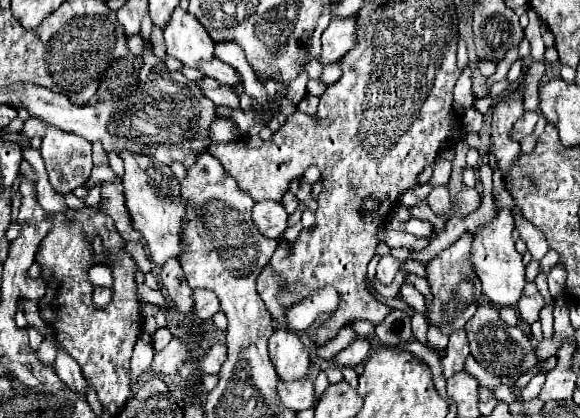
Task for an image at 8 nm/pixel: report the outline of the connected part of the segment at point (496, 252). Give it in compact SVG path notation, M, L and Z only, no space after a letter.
M503 208L499 212L499 216L489 226L485 226L481 232L475 234L473 252L471 252L475 272L483 284L483 294L499 308L517 306L519 298L523 296L523 288L527 284L523 256L515 250L515 242L511 238L511 232L513 232L513 214L509 208Z

